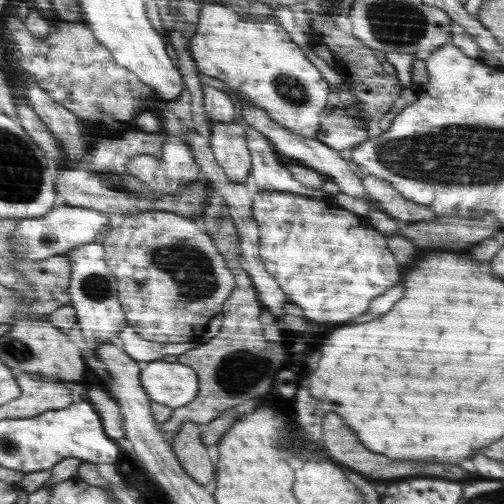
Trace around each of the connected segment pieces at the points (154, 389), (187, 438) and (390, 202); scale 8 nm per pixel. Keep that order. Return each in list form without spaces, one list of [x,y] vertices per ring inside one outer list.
[[[162,359],[143,365],[141,383],[150,402],[156,402],[172,410],[190,405],[190,402],[196,400],[197,394],[200,392],[200,379],[197,372],[194,372],[190,366],[178,362],[169,364],[163,362]]]
[[[194,422],[182,424],[171,442],[185,474],[202,486],[211,487],[215,482],[216,470],[206,444],[202,442],[202,426]]]
[[[366,175],[361,180],[366,193],[379,202],[378,208],[388,216],[406,222],[420,222],[420,220],[434,220],[436,214],[428,205],[419,205],[410,199],[404,198],[390,182]]]

